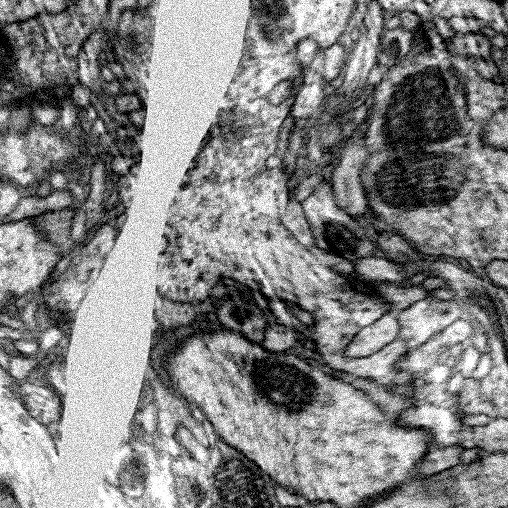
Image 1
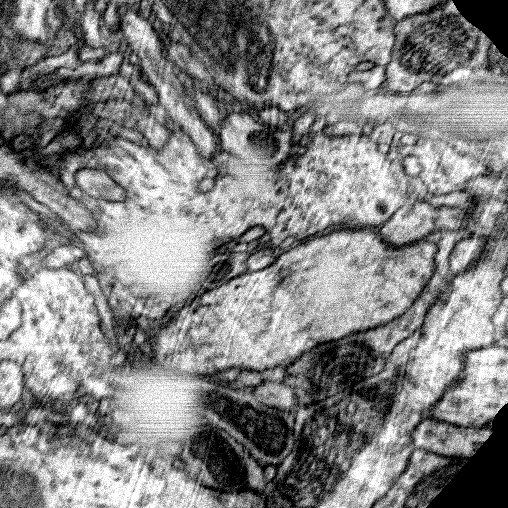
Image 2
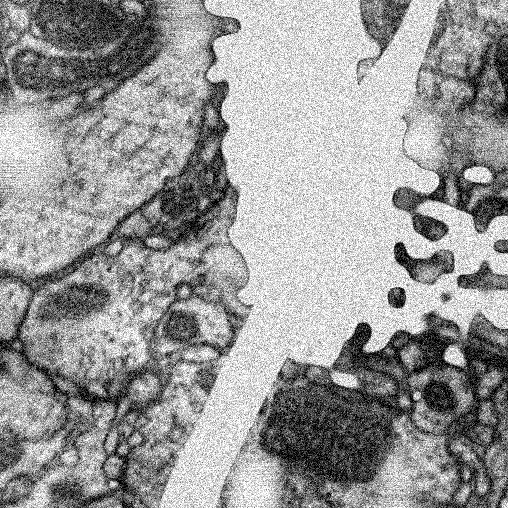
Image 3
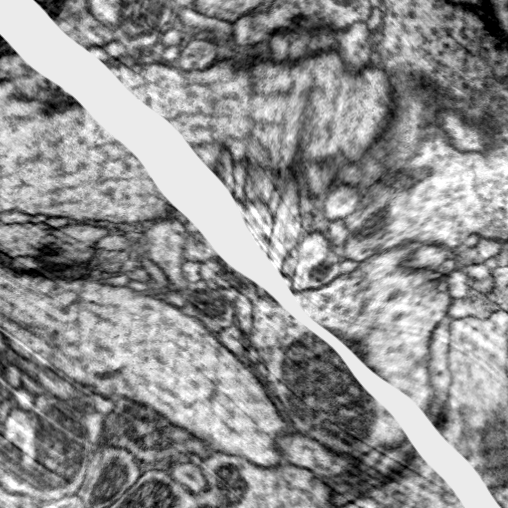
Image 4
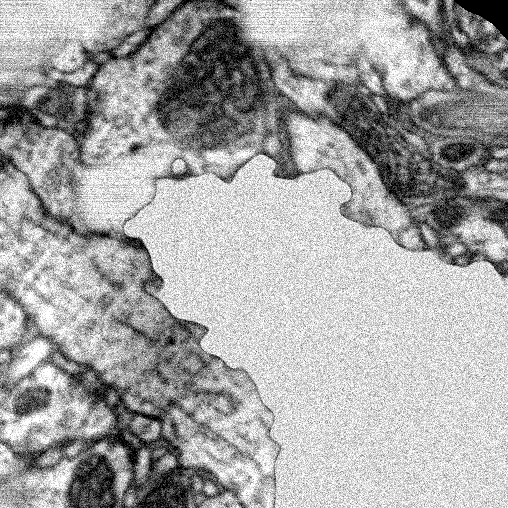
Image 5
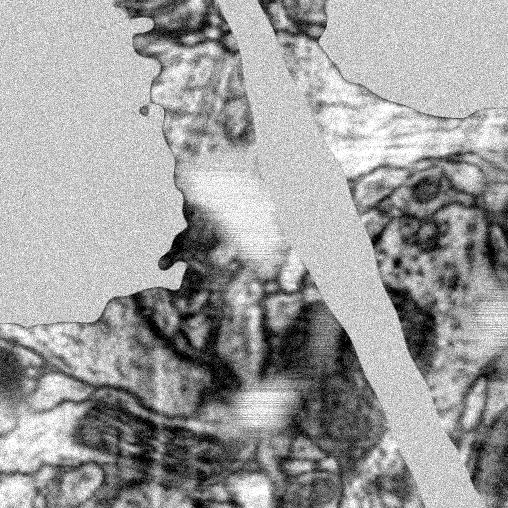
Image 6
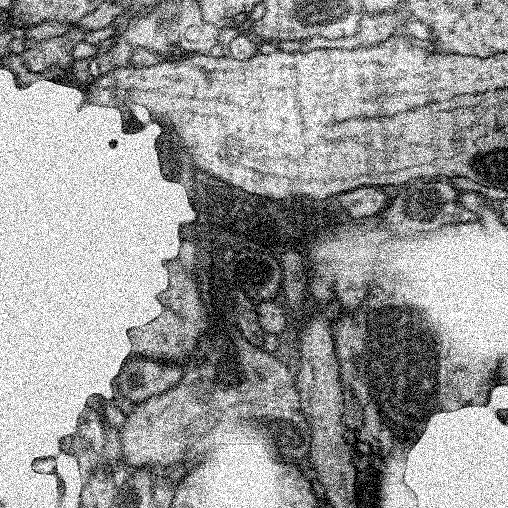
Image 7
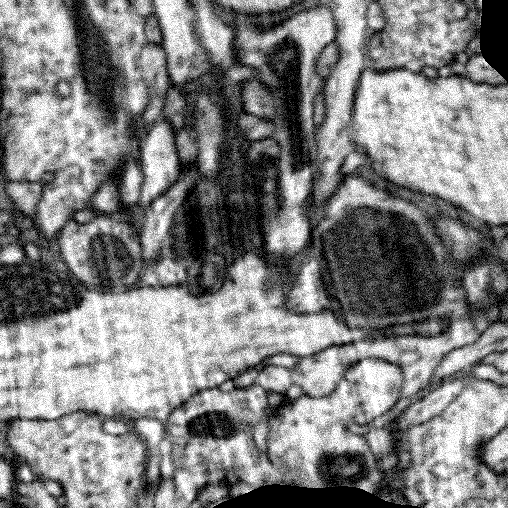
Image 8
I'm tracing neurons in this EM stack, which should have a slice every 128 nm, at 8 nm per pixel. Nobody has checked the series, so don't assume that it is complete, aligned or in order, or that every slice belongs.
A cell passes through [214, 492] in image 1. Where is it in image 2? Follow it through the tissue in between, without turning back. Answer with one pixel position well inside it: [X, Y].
[328, 369]

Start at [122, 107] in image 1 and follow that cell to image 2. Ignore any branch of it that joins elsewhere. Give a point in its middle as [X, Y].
[22, 142]

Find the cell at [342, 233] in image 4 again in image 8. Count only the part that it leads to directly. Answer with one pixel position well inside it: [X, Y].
[167, 272]

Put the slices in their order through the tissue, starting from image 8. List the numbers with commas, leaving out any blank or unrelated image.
8, 7, 6, 5, 4, 3, 2, 1

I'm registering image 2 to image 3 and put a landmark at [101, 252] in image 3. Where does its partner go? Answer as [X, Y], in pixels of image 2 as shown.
[297, 245]

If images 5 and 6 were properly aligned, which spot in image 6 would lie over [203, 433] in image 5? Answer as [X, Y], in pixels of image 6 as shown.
[168, 70]

